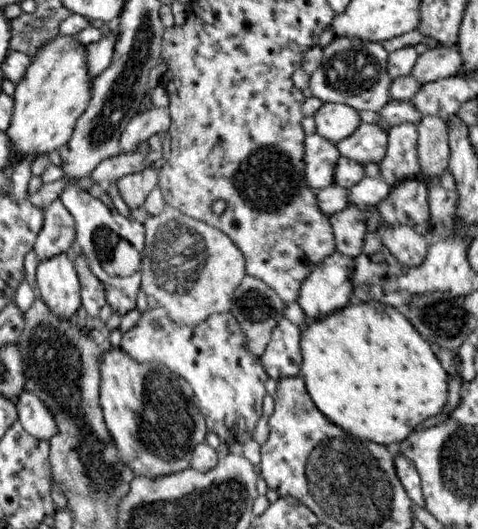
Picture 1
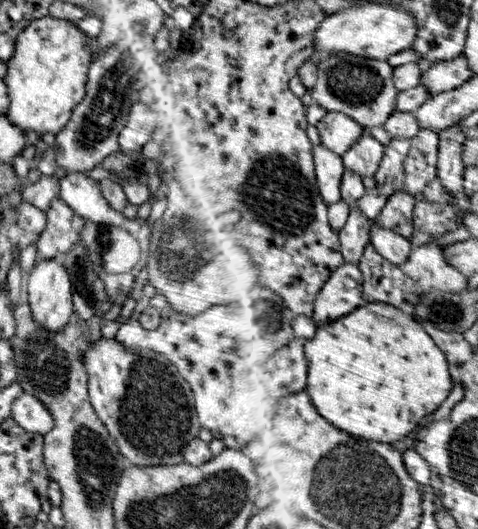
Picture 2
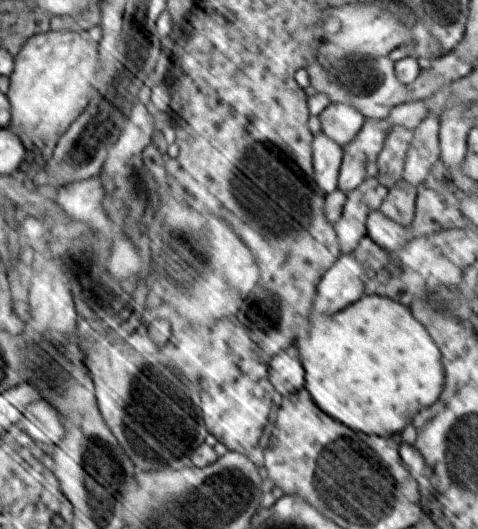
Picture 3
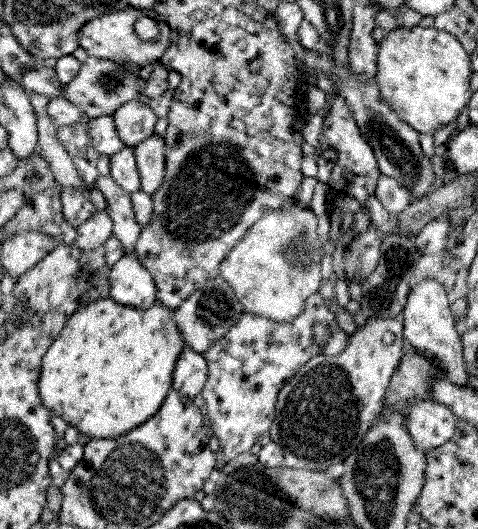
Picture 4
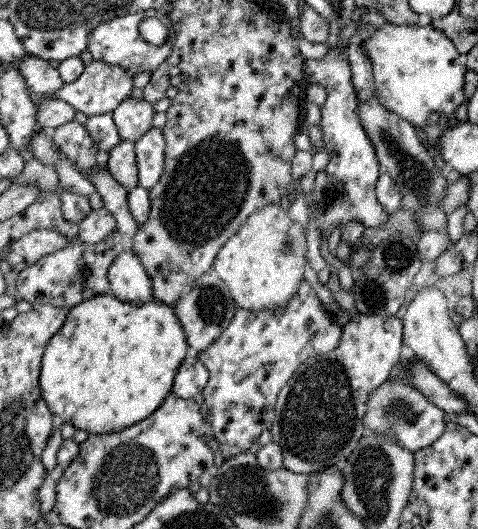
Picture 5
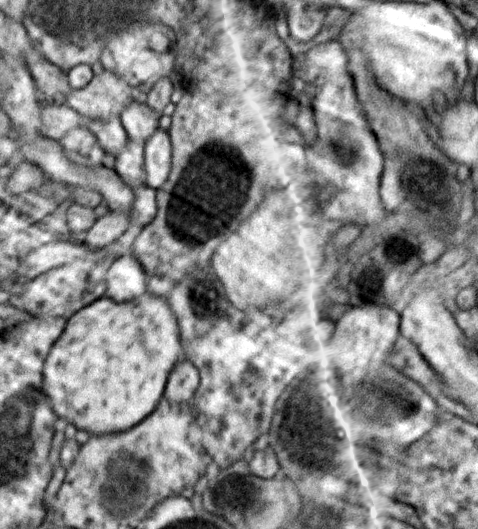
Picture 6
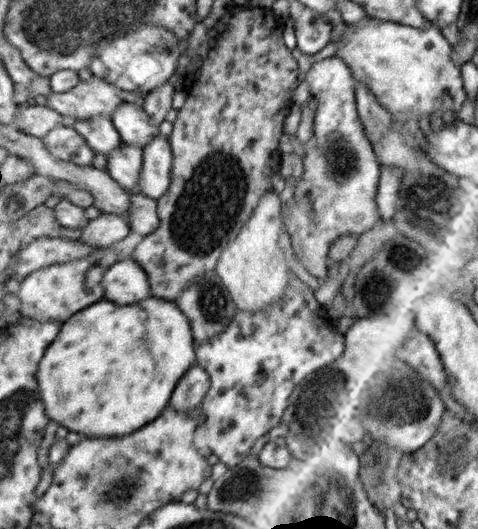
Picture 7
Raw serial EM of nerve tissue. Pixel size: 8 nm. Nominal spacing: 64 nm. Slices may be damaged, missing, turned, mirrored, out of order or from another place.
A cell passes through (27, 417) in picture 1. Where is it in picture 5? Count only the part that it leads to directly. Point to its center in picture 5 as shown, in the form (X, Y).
(398, 409)

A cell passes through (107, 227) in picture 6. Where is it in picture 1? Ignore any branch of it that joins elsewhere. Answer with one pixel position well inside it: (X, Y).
(407, 247)

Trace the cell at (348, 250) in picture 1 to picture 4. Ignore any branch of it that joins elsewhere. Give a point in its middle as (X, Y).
(128, 231)

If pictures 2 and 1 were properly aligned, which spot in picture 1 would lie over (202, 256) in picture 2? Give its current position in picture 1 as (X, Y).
(194, 263)

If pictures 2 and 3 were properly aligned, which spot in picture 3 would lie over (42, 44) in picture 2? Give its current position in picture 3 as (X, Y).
(44, 61)

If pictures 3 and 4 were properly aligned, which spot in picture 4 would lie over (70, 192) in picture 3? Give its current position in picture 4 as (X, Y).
(405, 191)

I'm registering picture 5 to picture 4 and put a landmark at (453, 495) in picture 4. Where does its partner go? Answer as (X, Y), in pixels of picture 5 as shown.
(446, 491)

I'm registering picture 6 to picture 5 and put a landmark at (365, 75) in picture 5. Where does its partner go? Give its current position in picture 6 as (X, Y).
(361, 61)

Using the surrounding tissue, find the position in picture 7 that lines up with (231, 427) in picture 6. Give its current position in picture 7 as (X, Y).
(241, 424)

